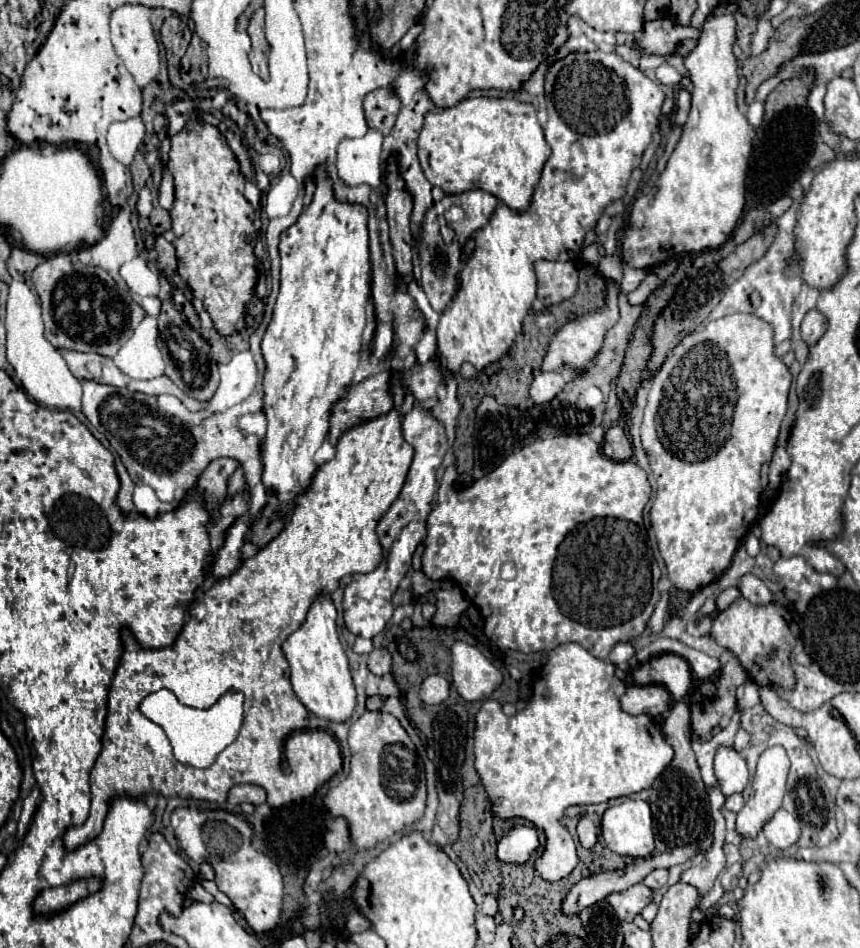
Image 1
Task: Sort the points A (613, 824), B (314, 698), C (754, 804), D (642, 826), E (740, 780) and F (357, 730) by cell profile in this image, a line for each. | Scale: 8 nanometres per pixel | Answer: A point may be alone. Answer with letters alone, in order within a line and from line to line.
A D
B
C
E
F

